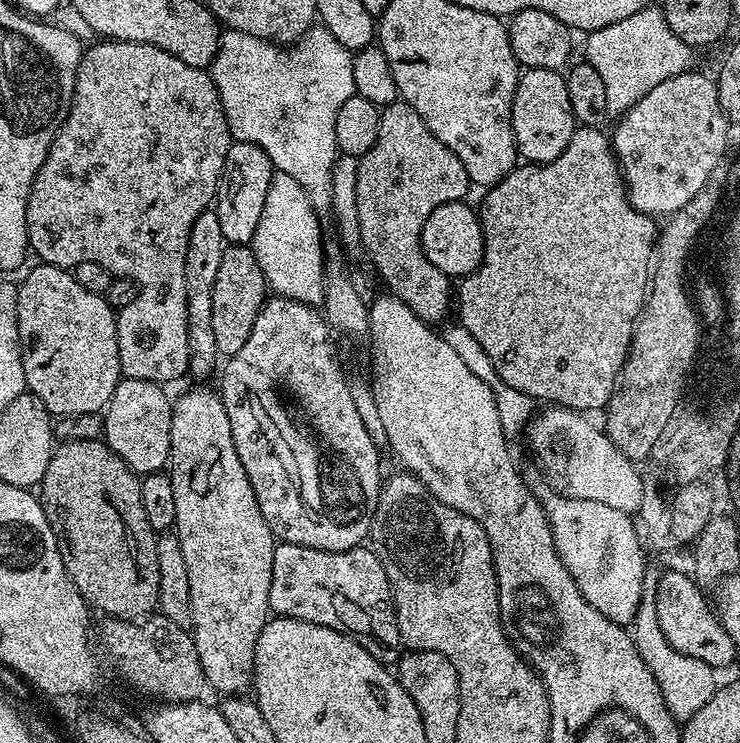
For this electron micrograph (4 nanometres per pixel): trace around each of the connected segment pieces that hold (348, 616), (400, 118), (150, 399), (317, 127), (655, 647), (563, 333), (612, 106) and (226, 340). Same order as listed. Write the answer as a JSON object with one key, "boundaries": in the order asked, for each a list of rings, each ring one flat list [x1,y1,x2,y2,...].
{"boundaries":[[[277,543,274,550,274,570,270,578,270,609,276,616,305,620,330,630,346,634,361,644,379,664,392,666,402,655,400,617,392,601,393,581,386,574,384,560,371,547,361,546,335,552,314,550,310,546]],[[397,98,393,104,388,104,380,113,378,138,374,146,359,157,356,165,356,205,358,206,358,226,360,227,360,244,368,251,380,280,387,291,399,298,418,318,427,324,439,325,439,320,448,312,448,307,454,304,453,281,438,266,434,266,426,258,420,246,422,230,426,226,426,218,434,214,434,210,446,202,464,200,467,197,470,181,466,174,466,166,434,134,430,134,430,126,422,122,418,110,405,100]],[[121,379,114,390,112,400,104,409,102,439,137,475,145,476,161,471,171,457,170,426,172,425,173,401,163,387,149,380]],[[314,26,292,47,254,38,254,34,224,30,220,34,216,57,210,65,212,81,220,95,233,141,258,145,266,158,270,158,276,172,294,178,307,194,310,206,321,222,333,219,336,206,336,191,332,188,332,173,338,160,334,122,338,110,342,110,351,96,356,95,353,55,353,49,342,46,342,42,338,42,338,38,323,26]],[[645,591,641,598,636,617,630,625,630,635,642,662,646,662,648,669,654,674,658,690,662,690,662,698,672,717,677,722,683,722,698,714,708,697,713,696,717,690,717,673,706,662,679,652,674,646,670,646,670,642,666,642,666,634,662,634,662,626,658,626,655,591]],[[577,127,566,150,562,150,562,154,554,158,554,162,521,163,512,169,510,175,502,178,502,182,487,189,483,195,484,205,479,205,478,215,484,235,484,257,469,276,459,281,458,324,477,338,479,345,486,350,490,361,493,362,498,378,506,382,506,385,531,396,536,402,546,400,544,402,549,402,551,405,577,410,607,409,608,399,616,388,616,381,620,379,620,372,624,369,624,362,628,358,628,348,632,345,632,332,636,328,636,320,640,317,644,305,644,295,648,293,648,267,652,265,652,249,656,247,658,235,657,221,644,212,639,212,629,197,628,190,624,186,624,177,620,174,620,163,616,161,616,153,612,151,609,133,600,128]],[[656,6,632,12,630,18,589,32,585,40,588,41,584,44,583,59,598,70,606,86,606,110,612,118,630,111,658,82,666,82,666,78,674,78,693,67,694,50,666,26,664,13]],[[233,244,222,254,222,266,218,266,218,278,214,278,214,342,216,351,227,358,238,354,246,346,246,338,254,330,254,322,262,310,270,289,264,281,262,270,251,247]]]}

